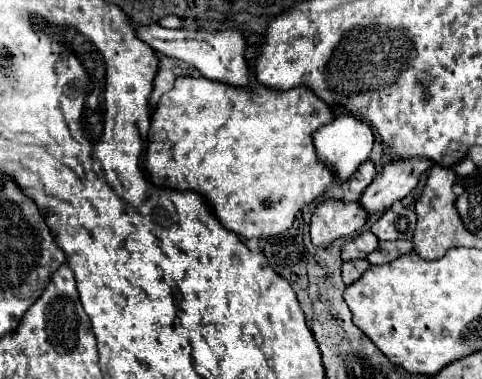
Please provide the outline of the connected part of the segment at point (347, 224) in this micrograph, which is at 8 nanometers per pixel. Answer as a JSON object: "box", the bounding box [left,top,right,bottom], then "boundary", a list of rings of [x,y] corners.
{"box":[310,199,366,245],"boundary":[[[326,199],[322,201],[310,225],[310,235],[314,245],[330,245],[340,237],[354,235],[366,223],[366,211],[360,203],[342,201],[342,199]]]}

